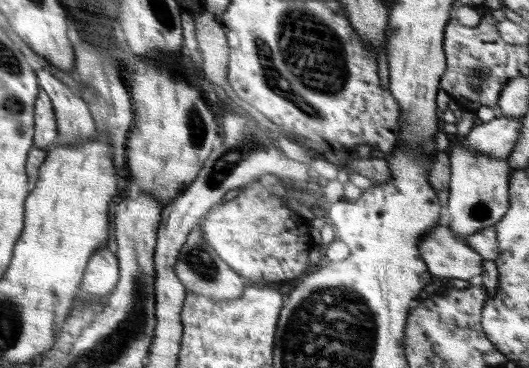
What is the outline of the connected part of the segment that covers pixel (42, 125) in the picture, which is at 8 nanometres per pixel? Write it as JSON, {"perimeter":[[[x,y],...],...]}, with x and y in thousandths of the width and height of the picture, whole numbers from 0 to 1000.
{"perimeter":[[[76,242],[66,291],[66,399],[93,405],[106,391],[106,310],[95,264]]]}

